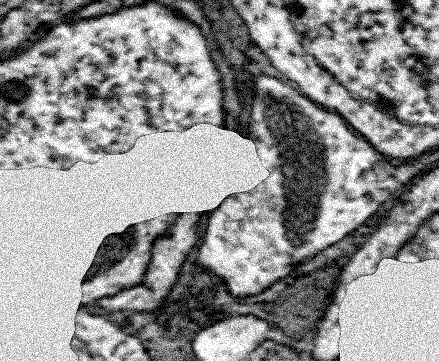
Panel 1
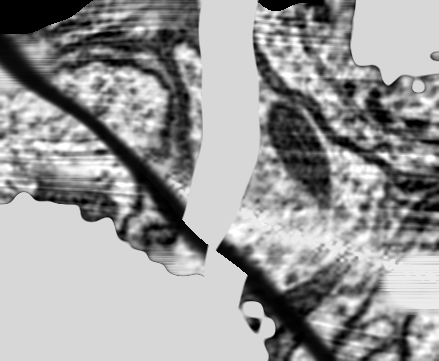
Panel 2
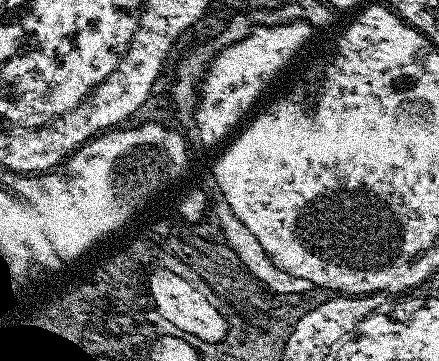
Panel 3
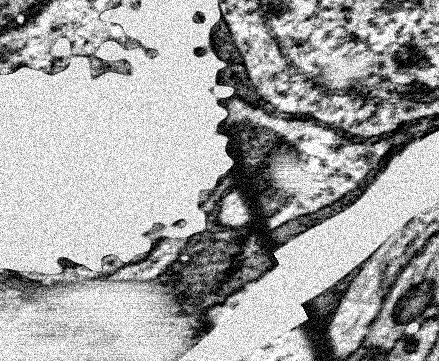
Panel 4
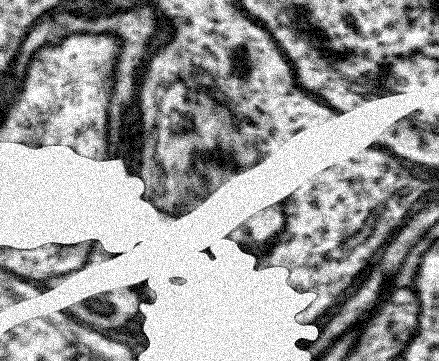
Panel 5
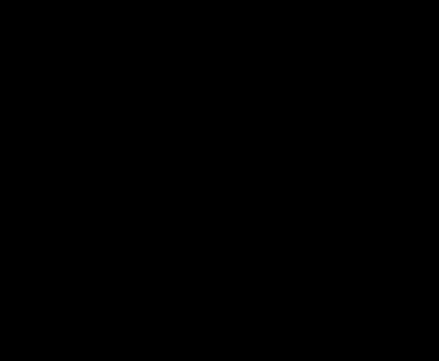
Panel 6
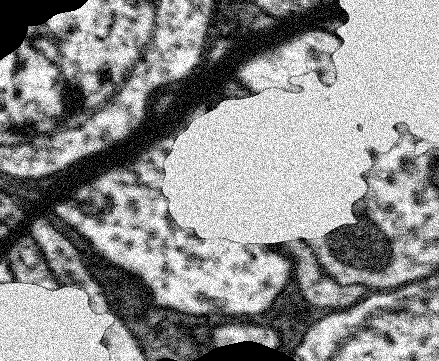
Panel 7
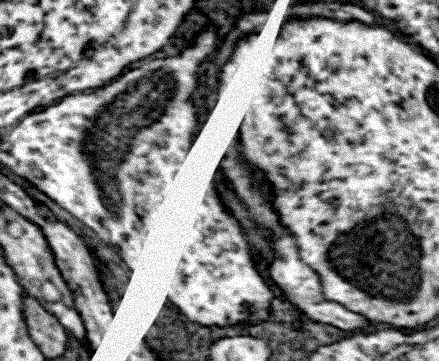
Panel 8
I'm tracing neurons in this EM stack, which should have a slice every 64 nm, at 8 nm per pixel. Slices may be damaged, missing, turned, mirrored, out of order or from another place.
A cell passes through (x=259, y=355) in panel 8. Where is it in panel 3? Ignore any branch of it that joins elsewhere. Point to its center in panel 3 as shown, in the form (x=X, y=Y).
(x=175, y=299)

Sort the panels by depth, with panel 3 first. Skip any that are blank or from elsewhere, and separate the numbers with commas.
3, 4, 1, 8, 2, 7, 5

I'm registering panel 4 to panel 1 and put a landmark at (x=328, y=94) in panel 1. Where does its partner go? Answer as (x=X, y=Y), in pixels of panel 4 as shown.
(x=300, y=100)

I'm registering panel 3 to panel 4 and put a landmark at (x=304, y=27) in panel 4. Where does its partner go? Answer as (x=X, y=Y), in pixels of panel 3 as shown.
(x=102, y=32)

